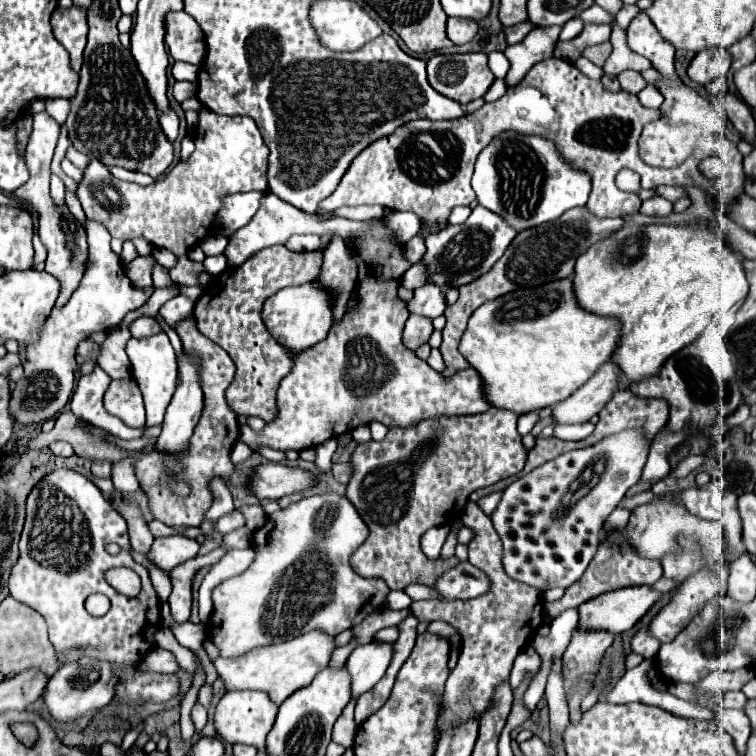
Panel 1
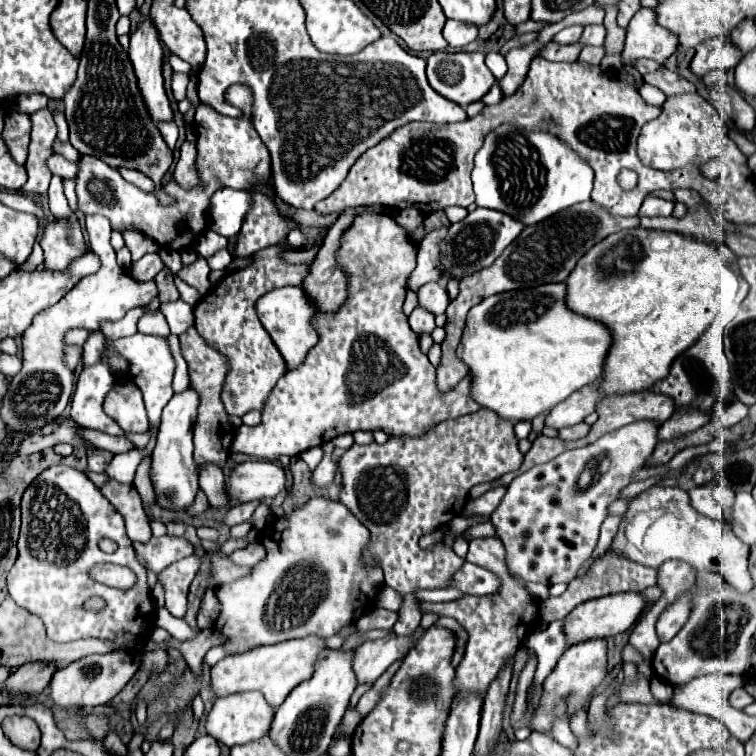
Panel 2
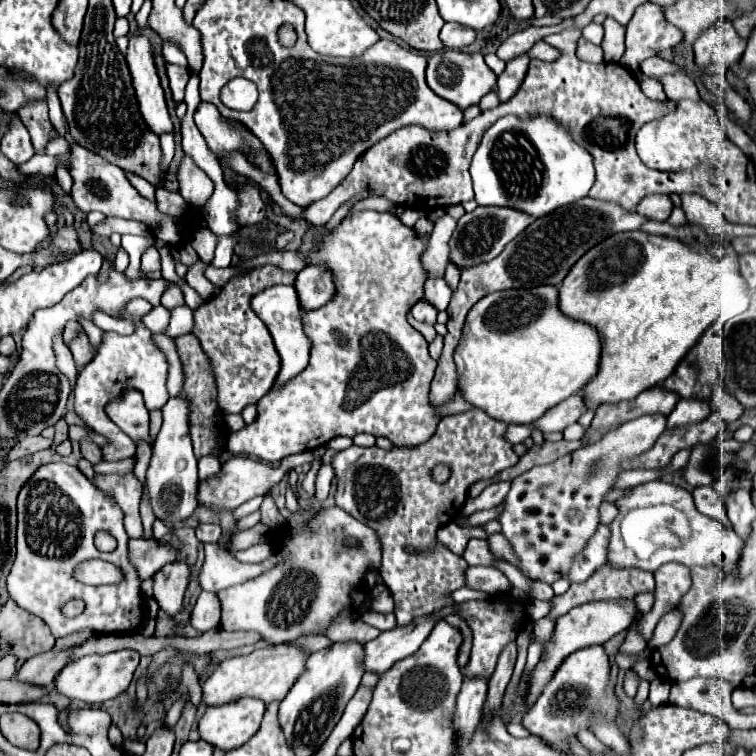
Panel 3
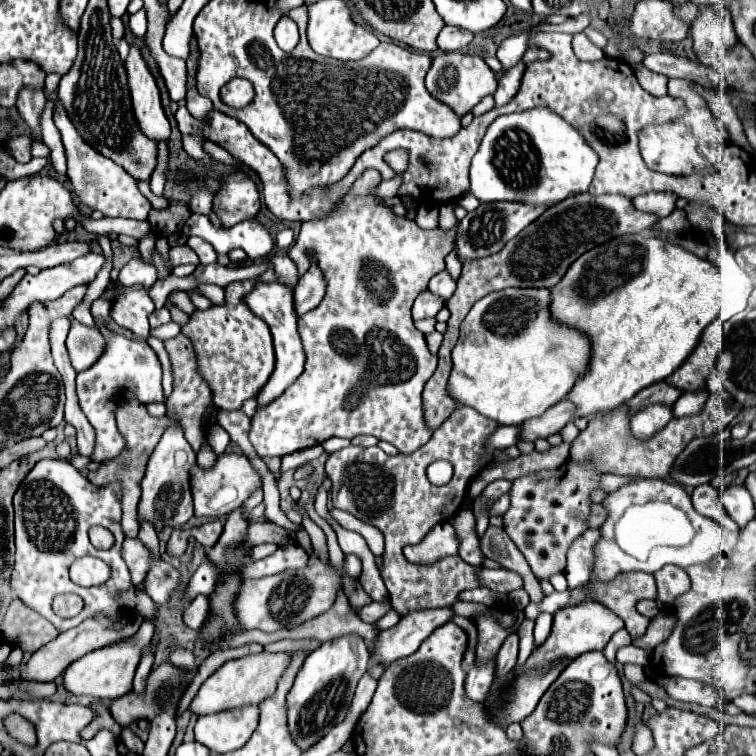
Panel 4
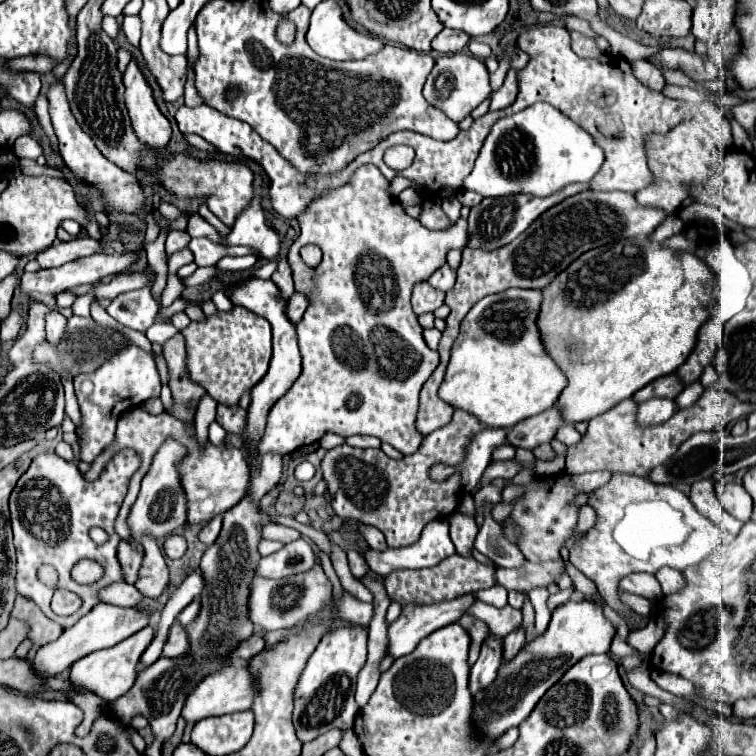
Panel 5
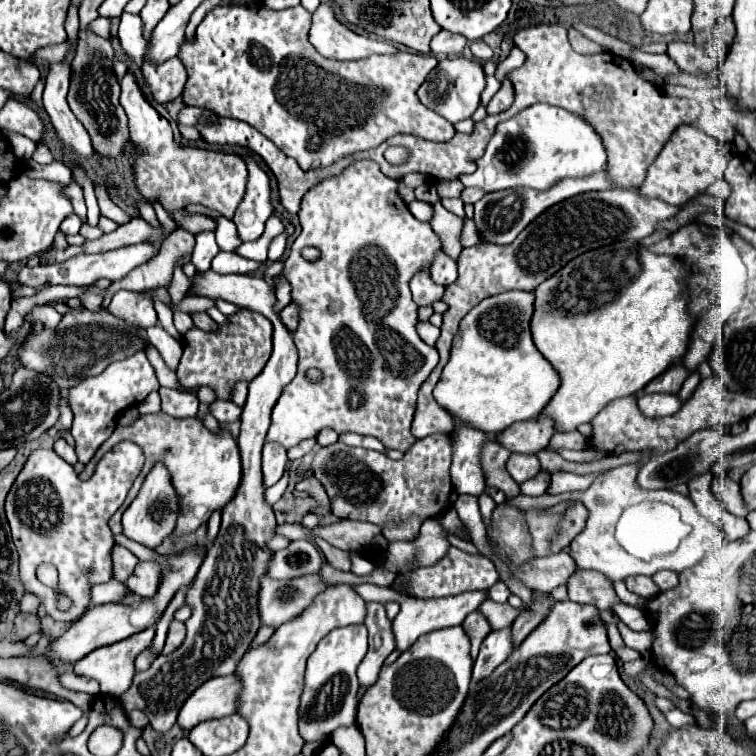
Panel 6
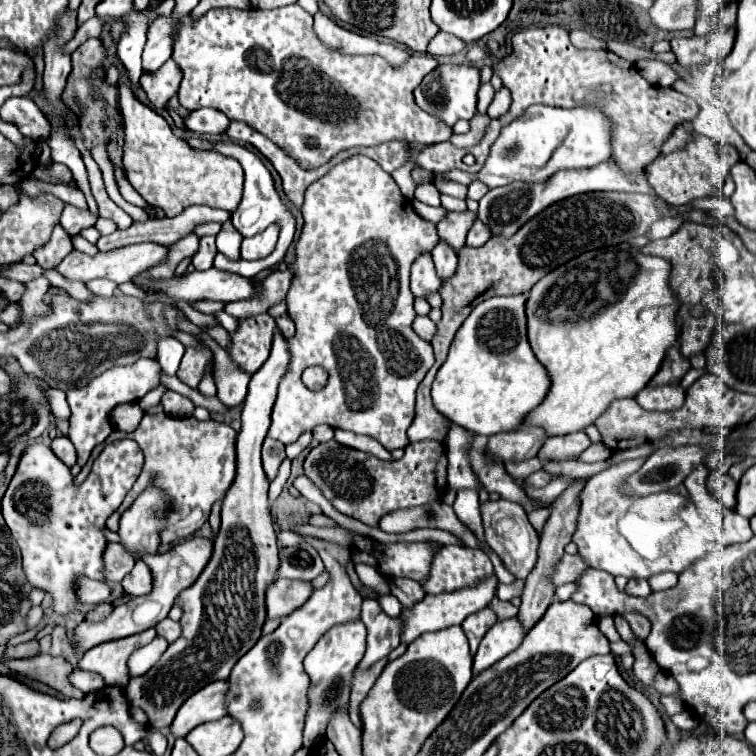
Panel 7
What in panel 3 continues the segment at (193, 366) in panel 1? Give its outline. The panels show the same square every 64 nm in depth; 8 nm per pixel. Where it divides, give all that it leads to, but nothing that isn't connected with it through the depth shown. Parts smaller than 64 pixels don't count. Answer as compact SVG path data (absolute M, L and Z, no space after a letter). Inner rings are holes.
M170 398L164 408L164 424L152 444L152 458L146 470L146 494L152 512L158 520L166 524L176 524L192 516L196 510L196 488L198 488L198 468L196 456L192 452L192 442L188 436L188 404L180 398Z

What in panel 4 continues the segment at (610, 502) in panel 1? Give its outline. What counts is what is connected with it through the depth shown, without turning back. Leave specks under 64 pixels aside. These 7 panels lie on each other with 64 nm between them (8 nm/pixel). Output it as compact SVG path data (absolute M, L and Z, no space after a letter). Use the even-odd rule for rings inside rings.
M650 404L648 408L644 408L632 416L630 430L636 438L648 438L656 430L664 428L672 416L674 416L672 408L668 408L666 404ZM564 464L564 468L544 470L514 480L510 492L510 508L504 514L504 530L528 560L538 580L548 580L556 572L566 570L566 552L570 544L586 530L590 512L588 494L596 490L596 472L588 464Z

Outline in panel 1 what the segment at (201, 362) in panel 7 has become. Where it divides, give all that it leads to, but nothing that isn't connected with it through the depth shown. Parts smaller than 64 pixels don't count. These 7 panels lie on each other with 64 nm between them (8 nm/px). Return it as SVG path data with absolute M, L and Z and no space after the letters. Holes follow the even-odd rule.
M286 246L264 248L264 250L256 252L254 256L250 256L242 266L228 268L220 276L214 276L208 282L210 286L206 288L202 298L196 302L196 306L194 306L196 328L206 338L210 338L220 348L224 348L228 352L228 356L234 360L234 364L236 364L236 376L234 376L232 384L226 388L226 402L228 402L228 406L232 408L232 412L236 416L260 416L264 422L268 422L268 420L272 420L276 416L276 408L274 408L276 388L278 388L280 380L284 378L284 374L288 374L292 370L294 358L264 328L264 322L260 318L260 308L262 308L266 296L276 294L280 288L298 286L298 284L306 284L306 282L316 280L316 276L320 274L320 264L322 264L322 252L296 254L296 252L290 252Z

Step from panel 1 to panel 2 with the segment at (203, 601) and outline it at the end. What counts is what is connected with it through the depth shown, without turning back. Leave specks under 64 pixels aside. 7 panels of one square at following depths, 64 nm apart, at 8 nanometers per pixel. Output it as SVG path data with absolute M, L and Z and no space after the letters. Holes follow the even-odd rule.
M254 542L254 544L250 544L250 546L242 548L242 550L236 550L234 554L230 554L232 562L238 564L238 566L254 566L264 556L266 556L266 548L262 544L258 544L258 542Z

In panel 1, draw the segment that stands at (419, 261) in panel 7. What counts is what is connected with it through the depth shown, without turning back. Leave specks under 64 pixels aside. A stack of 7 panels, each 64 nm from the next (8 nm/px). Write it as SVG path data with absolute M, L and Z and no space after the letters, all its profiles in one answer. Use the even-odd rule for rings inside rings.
M410 314L408 322L406 322L406 328L404 328L404 342L408 344L410 350L416 350L420 344L428 342L432 330L434 330L432 320L428 320L426 316Z

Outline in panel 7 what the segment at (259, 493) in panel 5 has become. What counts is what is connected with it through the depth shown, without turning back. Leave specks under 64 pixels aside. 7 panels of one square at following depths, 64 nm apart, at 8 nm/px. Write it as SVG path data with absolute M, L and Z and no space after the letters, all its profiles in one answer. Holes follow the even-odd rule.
M266 436L264 444L262 444L262 464L264 464L264 472L268 476L268 480L274 480L276 472L278 472L278 466L284 458L284 444L272 440Z

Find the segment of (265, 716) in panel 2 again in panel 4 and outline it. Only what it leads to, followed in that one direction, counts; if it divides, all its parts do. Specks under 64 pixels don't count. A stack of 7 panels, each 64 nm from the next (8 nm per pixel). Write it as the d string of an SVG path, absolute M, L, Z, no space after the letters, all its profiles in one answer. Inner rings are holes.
M248 706L248 708L236 708L232 712L216 712L212 716L200 716L196 726L194 726L194 738L196 742L204 744L210 752L216 752L216 754L226 754L226 752L232 752L232 750L238 750L242 748L252 732L256 730L256 724L258 724L258 706Z

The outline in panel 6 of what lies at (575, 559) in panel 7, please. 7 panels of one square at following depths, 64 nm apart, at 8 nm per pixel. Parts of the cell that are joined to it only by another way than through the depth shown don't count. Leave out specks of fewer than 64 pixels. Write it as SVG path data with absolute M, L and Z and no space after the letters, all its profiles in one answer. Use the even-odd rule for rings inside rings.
M560 552L546 558L536 558L522 570L512 570L512 574L530 590L552 592L556 586L566 584L576 570L578 566L572 560L572 556L568 552Z

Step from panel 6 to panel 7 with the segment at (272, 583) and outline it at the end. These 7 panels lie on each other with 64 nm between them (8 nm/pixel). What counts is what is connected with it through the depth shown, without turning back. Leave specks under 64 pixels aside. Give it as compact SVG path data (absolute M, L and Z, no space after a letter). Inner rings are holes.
M276 580L272 584L272 588L268 588L268 592L266 592L268 618L292 614L296 608L300 608L308 600L310 594L312 594L310 582Z

